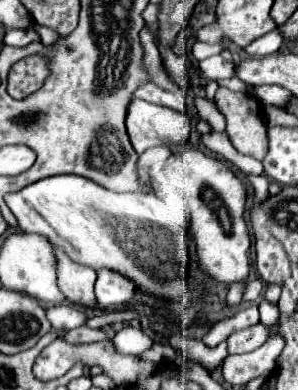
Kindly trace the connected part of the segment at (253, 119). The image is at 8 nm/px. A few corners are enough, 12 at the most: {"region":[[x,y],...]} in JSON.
{"region":[[219,88],[237,152],[263,160],[269,140],[253,94]]}

